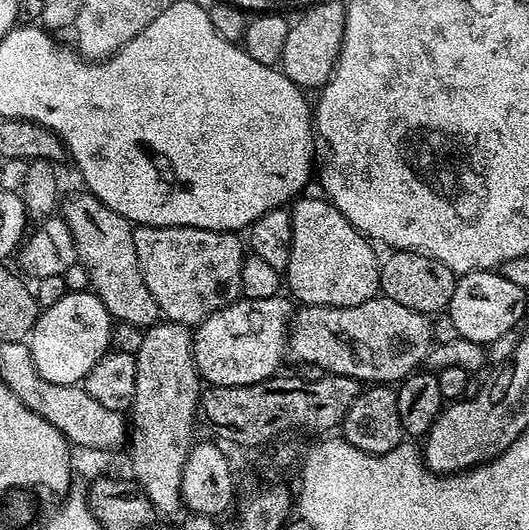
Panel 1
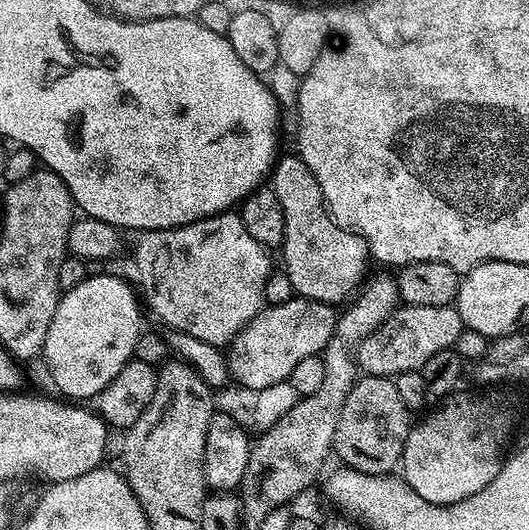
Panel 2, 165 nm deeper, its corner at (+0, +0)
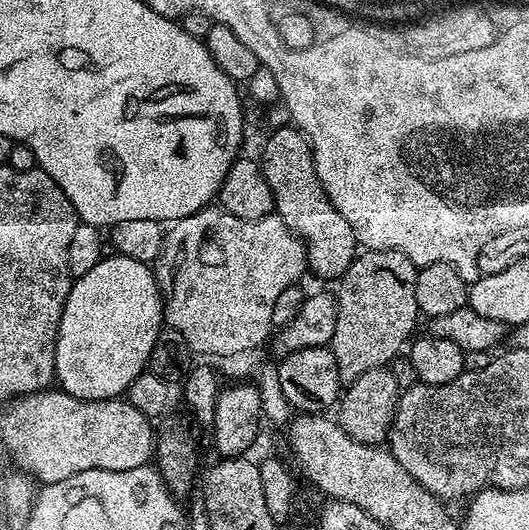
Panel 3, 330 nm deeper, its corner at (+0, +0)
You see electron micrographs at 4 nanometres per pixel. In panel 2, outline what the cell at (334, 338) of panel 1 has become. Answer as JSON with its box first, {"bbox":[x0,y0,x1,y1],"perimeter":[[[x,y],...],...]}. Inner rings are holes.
{"bbox":[356,304,464,378],"perimeter":[[[404,304],[397,307],[382,322],[378,330],[374,330],[356,348],[356,363],[361,373],[369,376],[387,376],[395,378],[403,372],[419,370],[438,350],[455,348],[458,334],[464,329],[462,318],[455,306],[410,306]]]}

